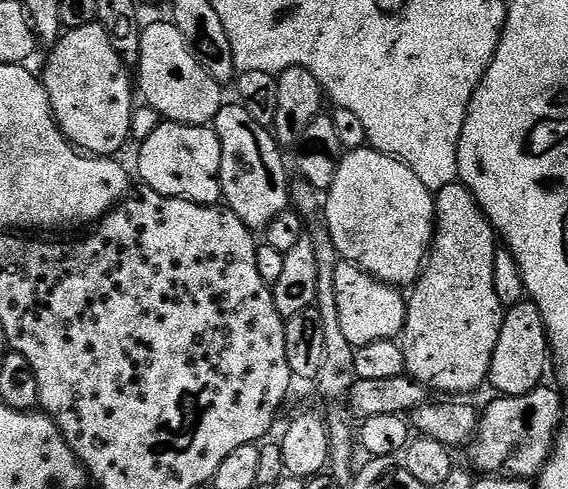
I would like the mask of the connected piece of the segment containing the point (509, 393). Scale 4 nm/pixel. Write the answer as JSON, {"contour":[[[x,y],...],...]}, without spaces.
{"contour":[[[524,300],[515,306],[506,307],[501,332],[497,336],[497,348],[493,348],[487,373],[489,386],[509,398],[525,396],[525,392],[533,392],[538,386],[544,385],[543,373],[547,370],[547,358],[549,362],[547,329],[537,304]]]}

